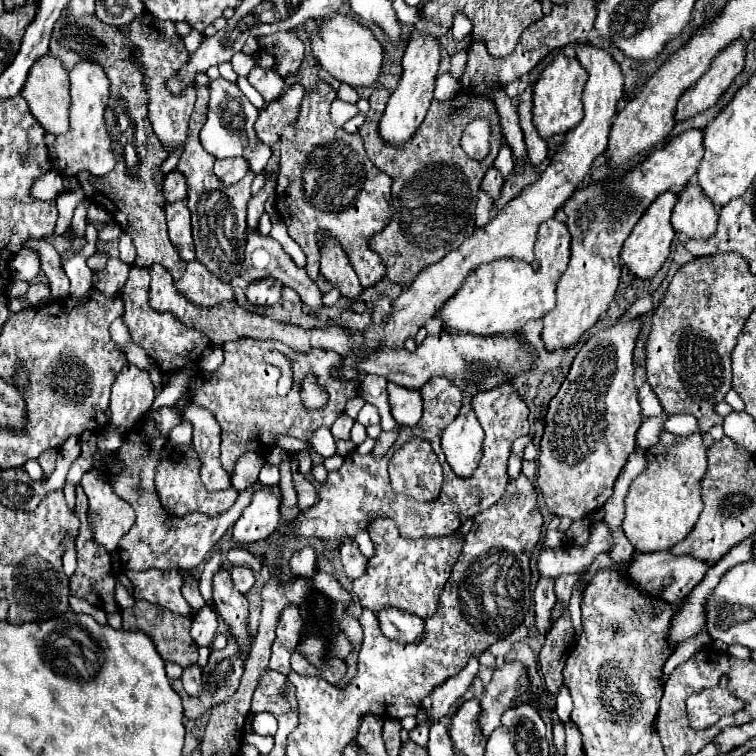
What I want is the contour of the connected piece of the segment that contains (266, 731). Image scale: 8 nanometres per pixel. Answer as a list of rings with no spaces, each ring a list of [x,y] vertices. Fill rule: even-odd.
[[[269,712],[255,713],[253,729],[257,735],[275,735],[277,733],[277,719]]]

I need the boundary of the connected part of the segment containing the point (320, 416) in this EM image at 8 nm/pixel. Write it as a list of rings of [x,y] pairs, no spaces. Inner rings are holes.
[[[249,337],[225,343],[223,351],[225,351],[225,361],[221,367],[217,367],[213,373],[201,371],[197,375],[191,399],[201,407],[209,409],[217,417],[223,429],[221,463],[229,475],[233,475],[237,459],[245,455],[245,451],[257,451],[257,455],[267,457],[269,451],[275,447],[277,437],[281,435],[309,441],[319,427],[331,427],[335,419],[343,415],[347,401],[351,397],[357,397],[361,387],[359,377],[345,379],[333,375],[333,371],[339,371],[343,363],[343,357],[337,355],[335,351],[313,349],[309,353],[297,353],[287,345],[281,345],[281,341],[259,341]],[[269,349],[279,349],[281,353],[285,353],[291,359],[293,371],[297,371],[297,375],[293,375],[293,389],[285,397],[277,393],[277,379],[279,379],[277,369],[269,367],[263,361],[265,351]],[[307,373],[315,373],[319,377],[319,383],[331,393],[329,403],[319,411],[307,411],[299,399],[299,387]]]

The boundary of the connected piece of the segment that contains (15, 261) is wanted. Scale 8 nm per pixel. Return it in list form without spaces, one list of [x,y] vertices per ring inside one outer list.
[[[25,247],[17,255],[13,255],[11,273],[13,273],[15,279],[23,279],[23,281],[31,283],[41,273],[41,265],[39,263],[41,263],[41,257],[33,249]]]

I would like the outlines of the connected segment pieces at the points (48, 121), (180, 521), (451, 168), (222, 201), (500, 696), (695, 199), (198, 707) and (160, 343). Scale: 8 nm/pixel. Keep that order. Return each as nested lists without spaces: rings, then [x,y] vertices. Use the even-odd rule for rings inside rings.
[[[51,55],[39,57],[29,71],[29,77],[25,81],[21,95],[27,99],[29,109],[33,111],[33,117],[43,125],[43,129],[47,133],[65,135],[69,131],[69,107],[71,107],[71,103],[69,103],[69,77],[67,77],[67,71],[63,69],[59,59],[55,59]]]
[[[155,421],[155,433],[147,435],[145,431],[137,429],[129,433],[131,441],[125,441],[111,457],[121,459],[123,467],[119,473],[111,473],[107,471],[107,479],[113,487],[113,491],[131,503],[131,507],[137,513],[137,521],[135,525],[121,537],[119,547],[117,547],[117,555],[119,561],[123,565],[123,569],[133,569],[133,571],[145,571],[151,567],[157,569],[195,569],[203,557],[213,549],[213,545],[225,535],[225,531],[239,519],[241,511],[247,507],[249,499],[253,499],[253,491],[261,489],[261,487],[271,487],[271,491],[277,491],[279,499],[283,499],[281,495],[281,487],[279,485],[263,485],[259,481],[253,483],[253,487],[249,487],[249,491],[243,491],[237,501],[233,503],[233,507],[229,507],[229,511],[217,515],[217,517],[209,517],[209,515],[201,515],[201,513],[189,513],[185,517],[169,517],[169,513],[161,507],[159,497],[153,489],[153,475],[157,469],[157,463],[161,461],[161,451],[163,445],[155,445],[155,437],[157,435],[165,435],[163,429],[159,429],[161,425],[157,425]]]
[[[375,87],[369,97],[371,109],[365,123],[359,129],[363,137],[367,157],[393,179],[393,217],[391,223],[371,239],[371,249],[377,251],[387,265],[387,279],[409,287],[421,269],[437,263],[449,251],[459,247],[465,237],[475,229],[475,201],[485,171],[493,165],[501,145],[499,117],[493,111],[493,103],[483,97],[461,89],[451,101],[431,101],[425,117],[425,127],[399,147],[389,147],[377,135],[377,123],[385,111],[389,91]],[[473,119],[487,119],[491,129],[491,151],[483,161],[473,161],[461,147],[463,129]]]
[[[199,85],[195,111],[193,111],[191,123],[189,123],[189,135],[185,141],[185,151],[181,155],[181,161],[177,163],[177,171],[181,171],[187,177],[187,185],[189,185],[187,207],[191,211],[197,261],[201,261],[219,279],[231,281],[241,275],[241,259],[245,259],[247,203],[251,199],[251,183],[255,179],[255,173],[249,171],[249,175],[245,175],[245,179],[241,179],[237,185],[231,185],[231,187],[225,187],[217,179],[217,175],[213,171],[215,157],[209,155],[205,151],[205,147],[201,147],[201,139],[199,139],[199,131],[205,125],[205,111],[209,109],[207,105],[209,105],[209,87]]]
[[[517,661],[505,663],[501,669],[493,673],[493,679],[485,685],[483,697],[481,697],[481,733],[489,737],[493,729],[499,727],[501,715],[511,709],[519,699],[533,701],[529,697],[529,679],[525,673],[525,667]]]
[[[689,183],[681,193],[673,209],[673,227],[677,233],[689,239],[709,239],[717,231],[719,213],[713,203],[703,195],[697,183]]]
[[[229,637],[229,643],[221,651],[211,651],[207,665],[203,667],[203,691],[193,697],[187,695],[181,679],[173,679],[173,689],[183,699],[183,709],[187,719],[199,719],[203,713],[211,711],[217,703],[231,699],[239,687],[243,675],[243,661],[239,659],[239,647]]]
[[[131,267],[129,281],[125,283],[125,287],[121,291],[121,299],[125,303],[123,317],[125,317],[125,323],[131,331],[133,341],[139,347],[143,347],[149,357],[153,357],[153,361],[161,367],[163,373],[177,371],[179,367],[183,367],[187,363],[187,359],[199,361],[201,353],[209,345],[209,339],[201,331],[197,331],[193,327],[185,327],[185,323],[181,323],[175,315],[159,313],[149,307],[149,273],[145,269]]]

